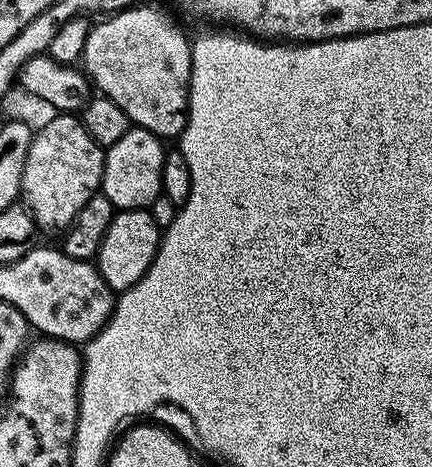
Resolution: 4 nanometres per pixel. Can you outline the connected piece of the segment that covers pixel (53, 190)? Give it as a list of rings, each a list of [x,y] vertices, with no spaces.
[[[59,115],[55,122],[34,138],[31,149],[28,151],[24,161],[23,183],[21,186],[21,197],[31,216],[34,217],[34,224],[47,229],[66,230],[71,220],[81,211],[81,207],[90,197],[96,196],[103,180],[103,162],[105,160],[104,150],[97,142],[90,137],[86,129],[71,126],[72,118],[67,115]]]

